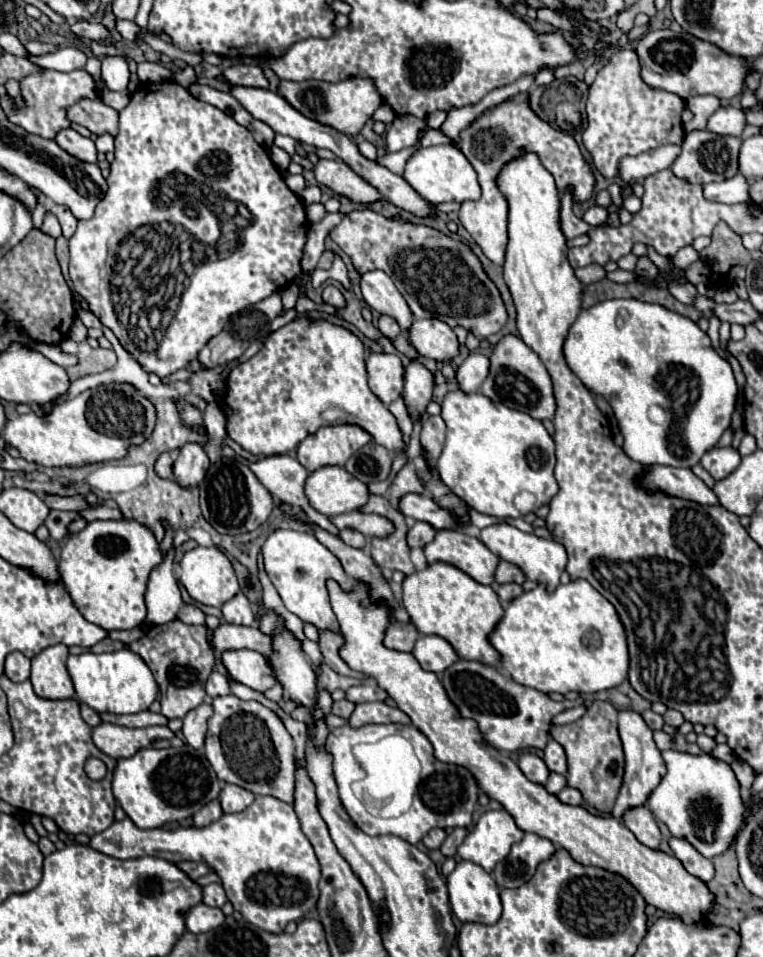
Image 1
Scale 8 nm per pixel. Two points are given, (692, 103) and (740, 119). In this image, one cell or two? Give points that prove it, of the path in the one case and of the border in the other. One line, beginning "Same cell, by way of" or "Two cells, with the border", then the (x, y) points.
Two cells, with the border (706, 128), (710, 116), (712, 116), (712, 114), (714, 114), (714, 112), (716, 112), (716, 110), (718, 110), (718, 108), (722, 106)

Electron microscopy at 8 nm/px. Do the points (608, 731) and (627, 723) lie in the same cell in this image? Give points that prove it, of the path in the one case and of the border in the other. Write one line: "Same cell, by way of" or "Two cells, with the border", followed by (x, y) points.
Two cells, with the border (611, 811), (614, 809), (617, 795), (620, 794), (625, 772), (624, 749), (617, 725), (617, 713), (619, 711)

